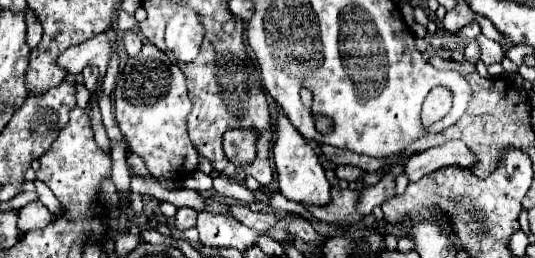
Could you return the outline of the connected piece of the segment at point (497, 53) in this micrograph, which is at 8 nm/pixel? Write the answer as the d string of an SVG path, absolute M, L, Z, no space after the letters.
M482 33L478 35L477 42L481 49L480 59L486 66L496 62L500 63L502 61L504 53L500 43L488 39Z

